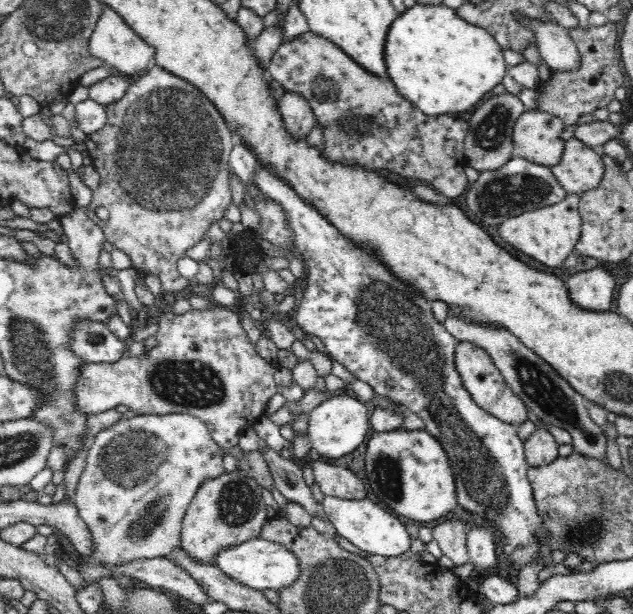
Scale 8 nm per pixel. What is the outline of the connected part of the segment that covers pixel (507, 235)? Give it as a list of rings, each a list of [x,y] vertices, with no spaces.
[[[582,193],[570,194],[567,199],[551,207],[542,207],[506,219],[498,227],[498,233],[506,243],[510,243],[514,249],[522,251],[524,255],[528,255],[548,267],[560,267],[564,265],[566,257],[573,254],[574,247],[581,237],[582,216],[579,212],[581,197]]]

